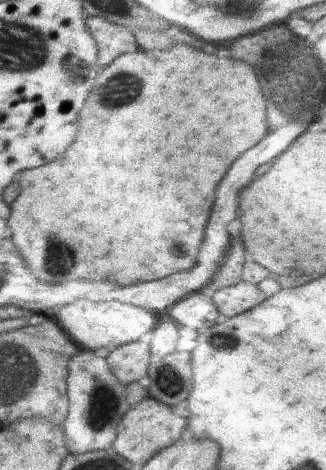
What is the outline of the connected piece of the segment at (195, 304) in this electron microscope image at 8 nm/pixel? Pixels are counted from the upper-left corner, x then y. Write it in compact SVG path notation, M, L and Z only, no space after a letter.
M199 292L177 302L169 314L179 323L194 329L208 329L217 323L219 317L213 300Z

